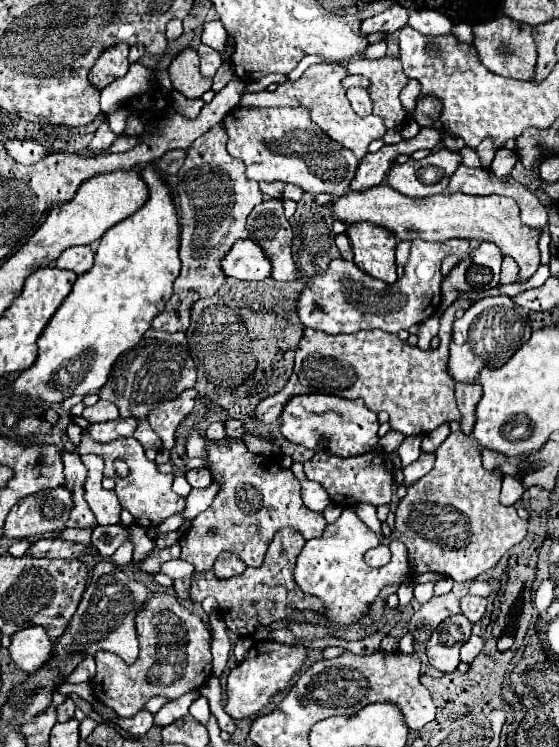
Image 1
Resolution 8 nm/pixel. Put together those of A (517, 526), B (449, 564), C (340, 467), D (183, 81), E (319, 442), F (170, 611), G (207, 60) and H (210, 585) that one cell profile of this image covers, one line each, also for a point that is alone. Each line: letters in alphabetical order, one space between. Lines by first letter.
A B
C
D
E
F
G
H

